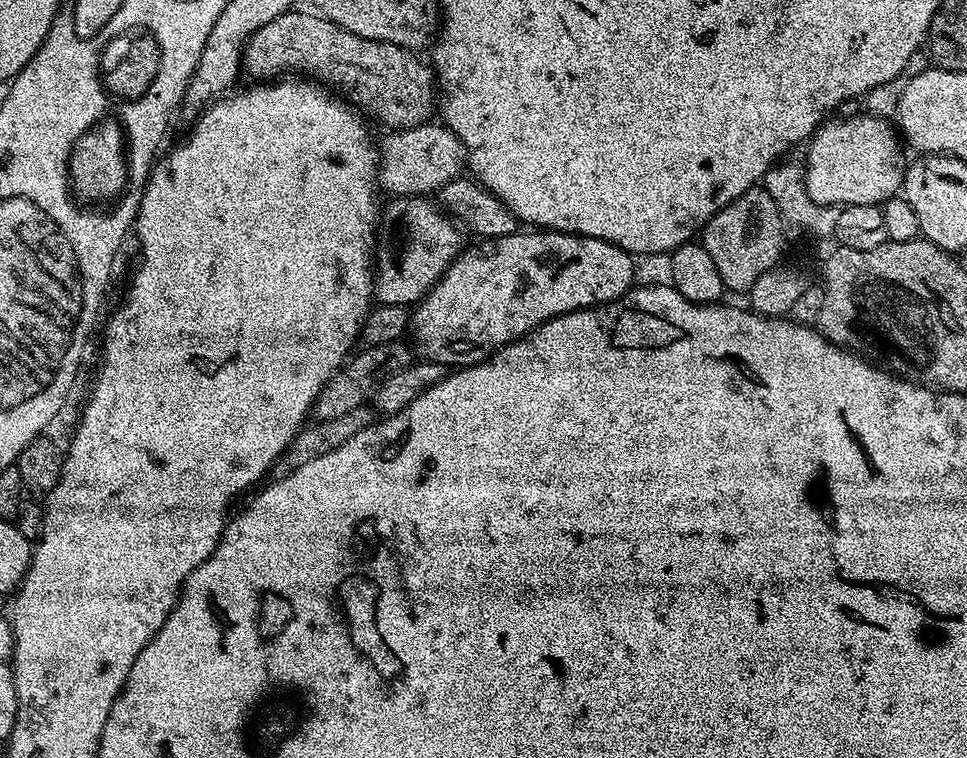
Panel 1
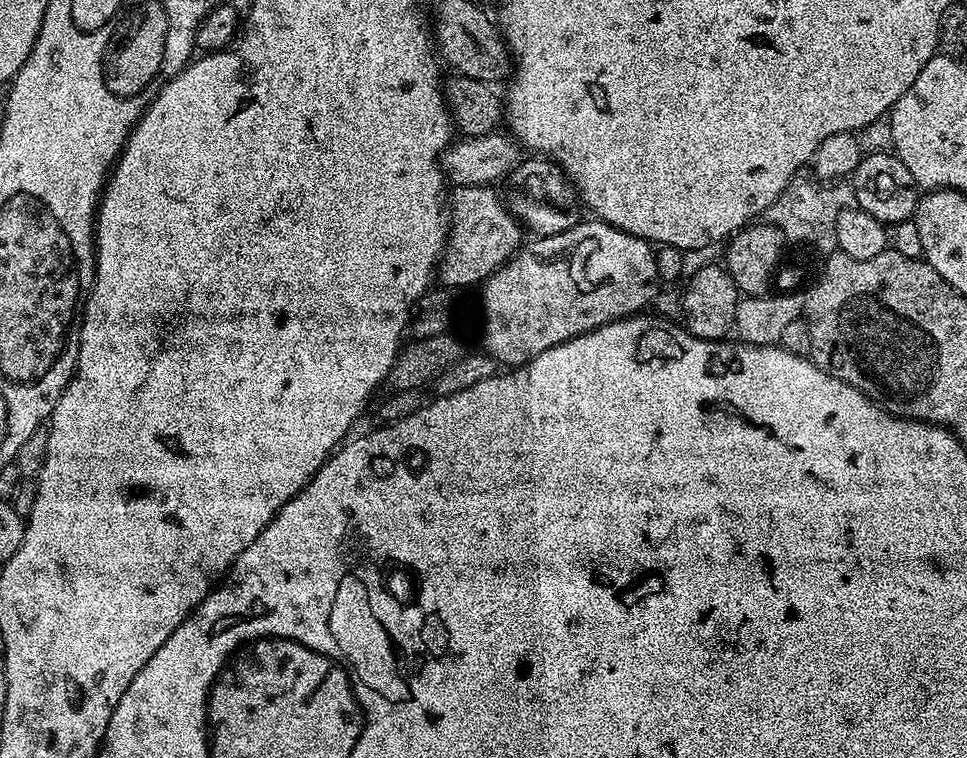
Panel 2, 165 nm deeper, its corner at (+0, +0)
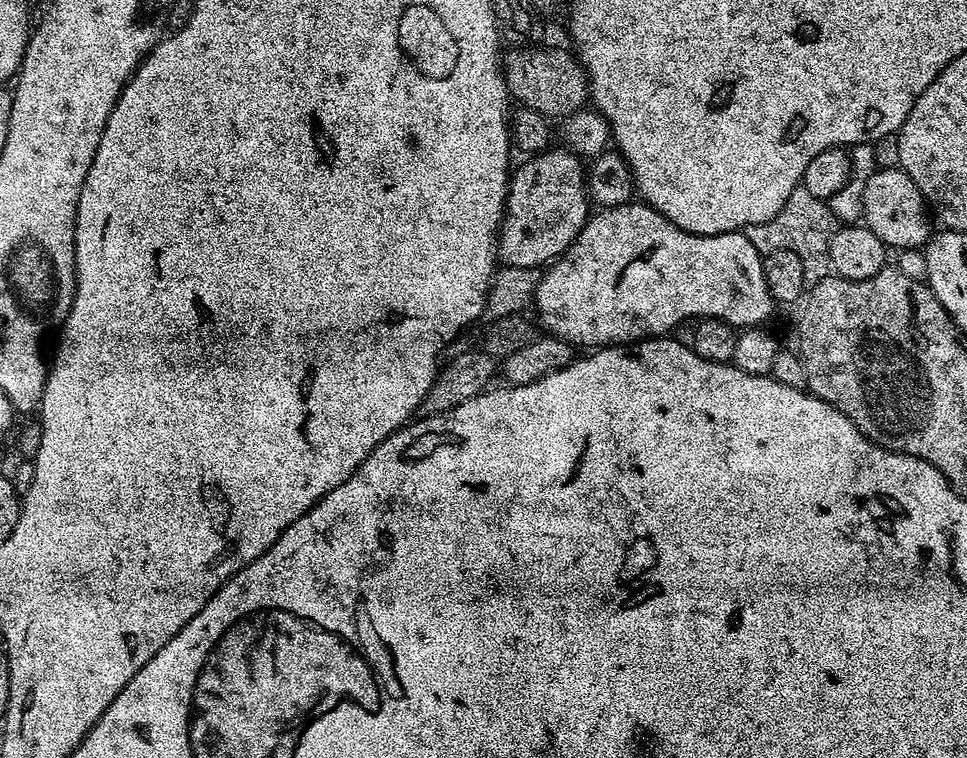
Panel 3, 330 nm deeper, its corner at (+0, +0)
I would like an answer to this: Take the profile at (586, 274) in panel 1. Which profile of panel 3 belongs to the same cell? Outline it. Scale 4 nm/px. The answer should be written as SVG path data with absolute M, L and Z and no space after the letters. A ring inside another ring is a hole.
M643 202L619 204L613 208L597 211L597 213L597 216L596 213L589 215L588 221L584 223L584 228L578 234L575 242L569 246L563 256L553 260L547 271L540 277L540 284L534 293L534 309L536 308L537 314L540 315L540 324L544 327L541 329L545 333L554 335L577 349L584 348L580 350L599 350L609 346L632 346L653 336L667 336L675 333L675 328L683 320L693 319L692 321L695 321L697 318L715 318L726 322L737 330L764 326L769 323L767 320L772 316L774 301L766 286L764 256L745 238L743 231L723 232L717 236L690 234L686 230L674 226L674 222L670 222L661 212Z

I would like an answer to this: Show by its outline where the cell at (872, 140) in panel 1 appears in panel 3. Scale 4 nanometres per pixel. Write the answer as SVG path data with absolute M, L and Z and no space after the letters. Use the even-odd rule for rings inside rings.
M901 167L874 171L865 182L864 192L861 194L861 206L863 227L878 234L878 238L882 238L882 242L889 249L923 249L933 235L934 228L928 225L930 205L918 190L918 186L914 186L914 182Z

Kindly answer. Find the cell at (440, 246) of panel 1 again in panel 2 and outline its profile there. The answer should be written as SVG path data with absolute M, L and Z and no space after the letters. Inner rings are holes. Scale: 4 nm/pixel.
M461 184L451 189L448 241L438 265L438 280L444 283L441 285L445 289L483 285L488 277L521 251L522 225L496 190L483 184Z

